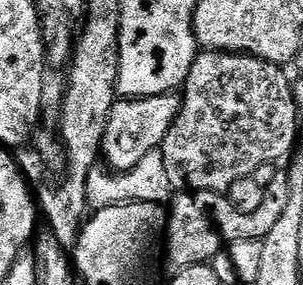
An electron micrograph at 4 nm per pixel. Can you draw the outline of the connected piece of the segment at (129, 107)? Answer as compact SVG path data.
M174 91L142 98L119 98L112 105L108 125L104 129L101 158L109 170L117 173L131 171L148 153L161 148L168 129L182 108L182 96Z

